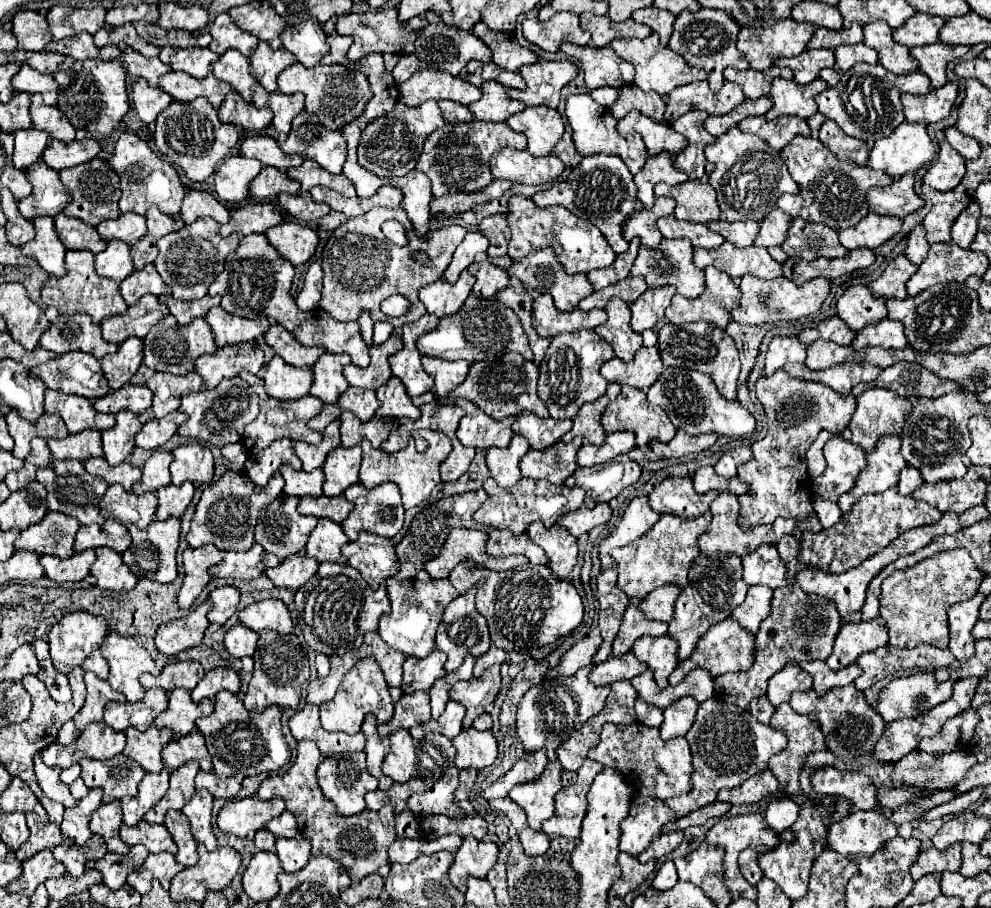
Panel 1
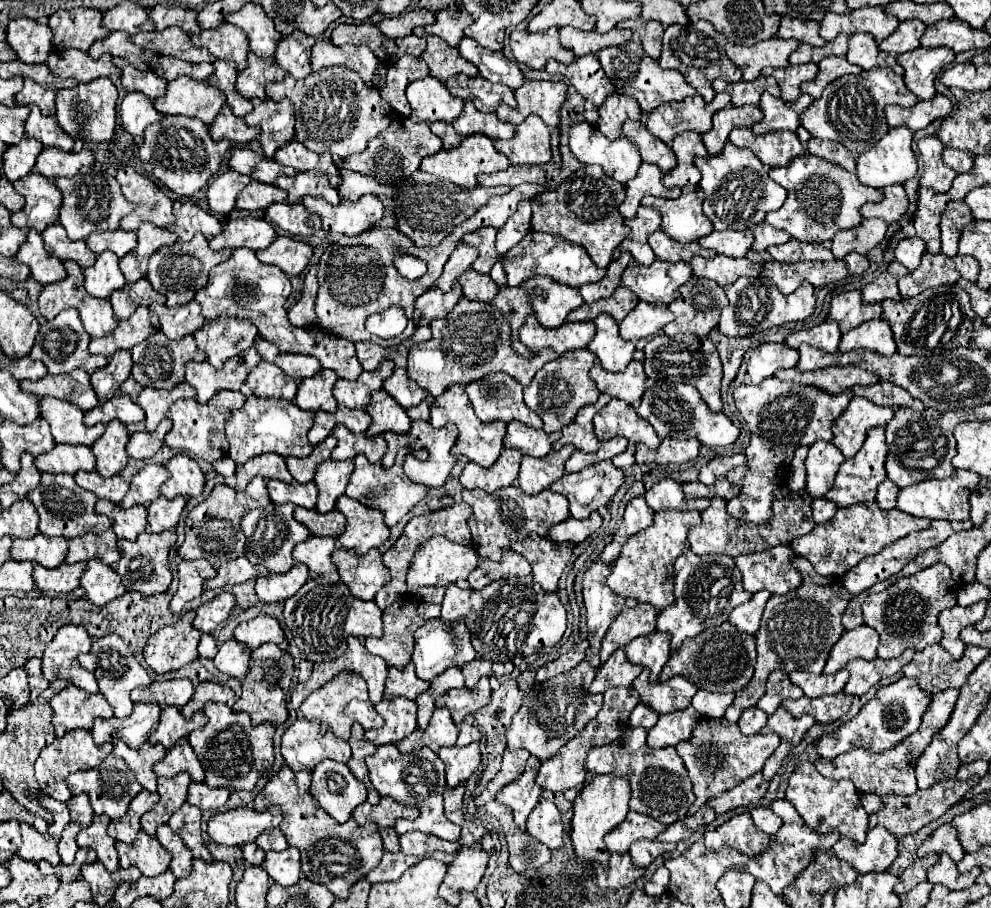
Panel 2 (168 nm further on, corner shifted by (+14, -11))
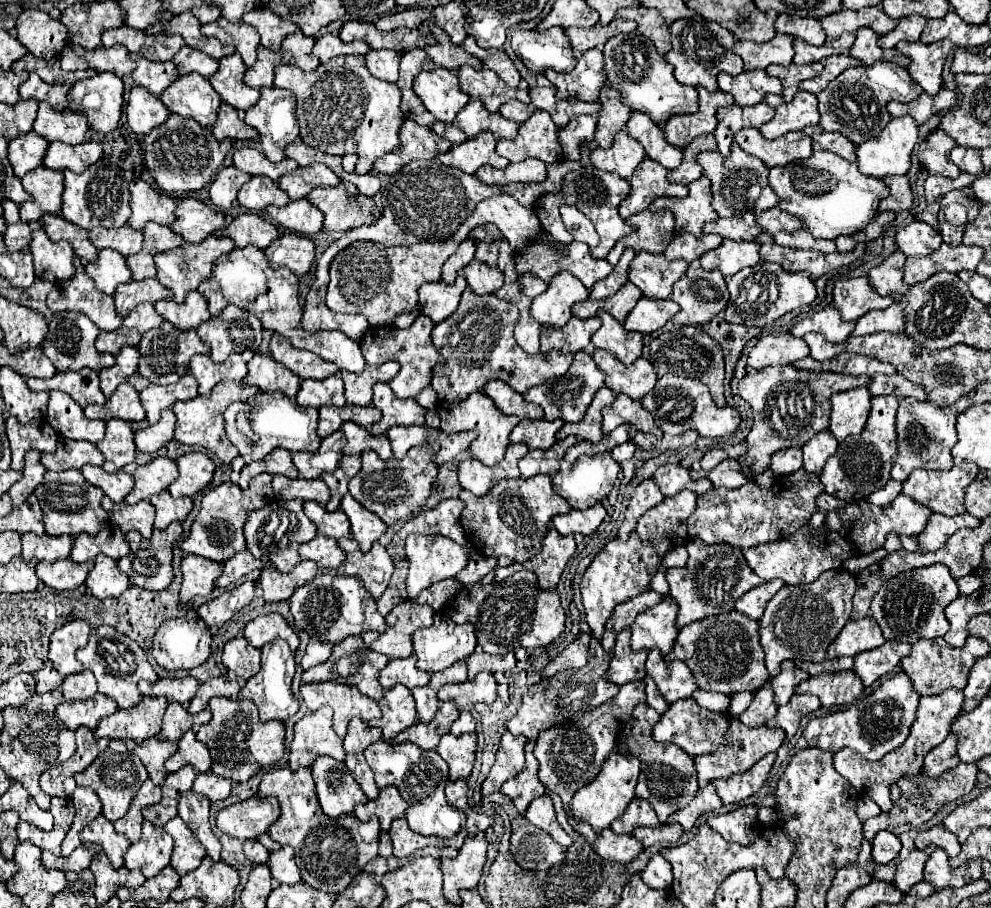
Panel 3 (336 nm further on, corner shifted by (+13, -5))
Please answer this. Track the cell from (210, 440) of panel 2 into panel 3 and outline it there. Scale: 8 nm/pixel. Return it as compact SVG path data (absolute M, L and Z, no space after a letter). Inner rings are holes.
M222 380L222 382L218 382L218 386L214 386L210 396L196 396L194 400L188 400L188 402L176 402L174 408L172 408L174 414L176 414L176 432L174 432L174 438L180 444L206 448L212 454L216 454L222 462L230 464L236 456L240 456L240 452L226 438L226 432L224 432L224 412L226 412L226 408L232 402L248 404L248 400L254 398L256 394L258 394L258 386L248 386L248 384L234 382L234 380Z

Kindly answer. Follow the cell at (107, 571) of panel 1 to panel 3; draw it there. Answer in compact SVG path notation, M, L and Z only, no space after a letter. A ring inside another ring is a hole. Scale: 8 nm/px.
M98 554L94 558L94 568L86 578L86 588L96 598L118 598L130 586L128 574L120 572L116 560Z

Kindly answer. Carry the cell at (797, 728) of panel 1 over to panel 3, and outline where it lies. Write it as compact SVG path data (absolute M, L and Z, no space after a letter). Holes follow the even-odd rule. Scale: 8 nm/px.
M794 694L788 704L778 708L774 724L786 732L786 738L792 738L800 726L800 720L818 708L820 700L814 694Z

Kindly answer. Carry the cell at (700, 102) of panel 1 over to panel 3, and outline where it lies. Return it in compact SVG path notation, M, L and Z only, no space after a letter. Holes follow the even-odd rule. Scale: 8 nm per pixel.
M698 88L700 94L700 112L698 114L684 114L678 118L672 118L670 124L664 126L664 136L670 144L676 148L686 148L694 138L714 132L718 120L716 110L718 108L730 108L734 104L732 94L728 92L708 92L706 88Z

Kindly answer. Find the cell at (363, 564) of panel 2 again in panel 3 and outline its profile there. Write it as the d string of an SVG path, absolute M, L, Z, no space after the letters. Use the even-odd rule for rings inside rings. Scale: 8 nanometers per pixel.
M340 538L338 544L346 552L344 574L360 578L364 588L378 600L384 594L394 570L394 562L386 548L376 542L370 552L362 552L354 538Z

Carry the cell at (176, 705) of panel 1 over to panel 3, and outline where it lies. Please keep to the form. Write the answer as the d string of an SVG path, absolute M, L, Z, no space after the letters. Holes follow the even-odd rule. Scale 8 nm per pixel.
M170 702L164 714L164 724L158 734L158 740L178 740L186 730L194 728L194 716L178 702Z

